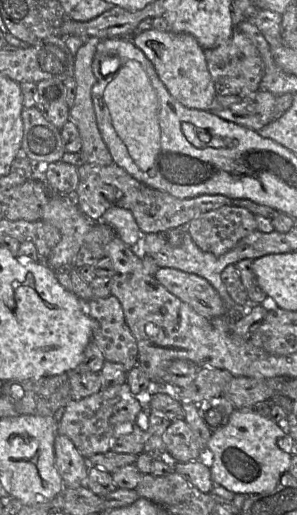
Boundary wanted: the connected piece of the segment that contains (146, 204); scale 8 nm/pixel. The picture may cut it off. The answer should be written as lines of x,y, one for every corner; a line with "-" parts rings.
112,163
107,166
82,164
77,167
79,183
73,195
80,210
93,221
101,221
106,210
119,207
129,210
143,234
167,232
174,228
186,228
187,224
202,213
233,205
232,198
223,195
199,195
192,198
178,198
166,192
149,187
129,175
123,168

